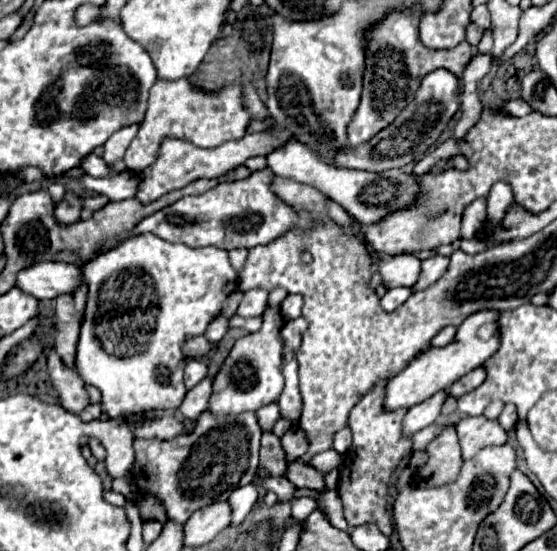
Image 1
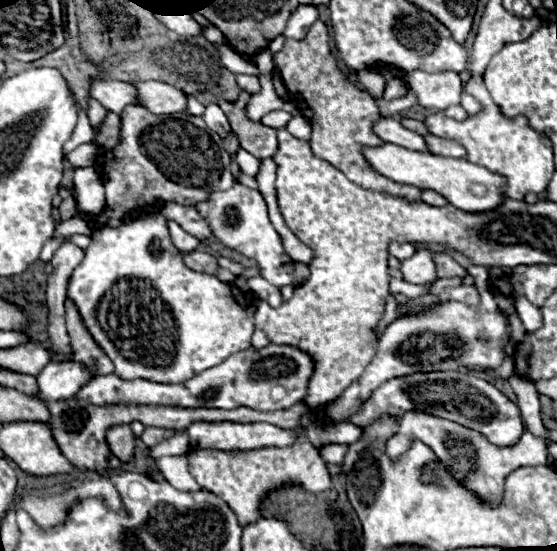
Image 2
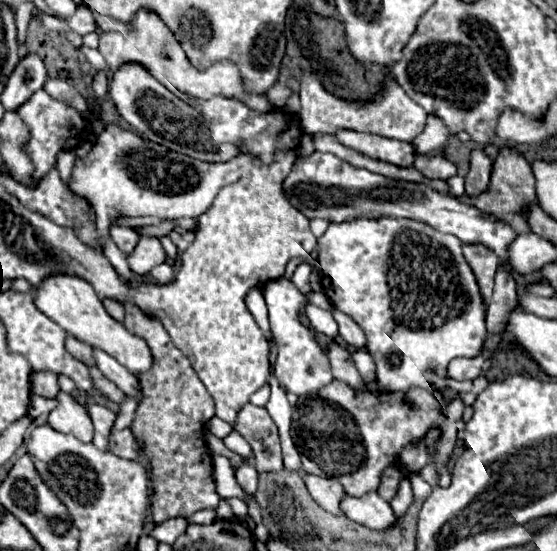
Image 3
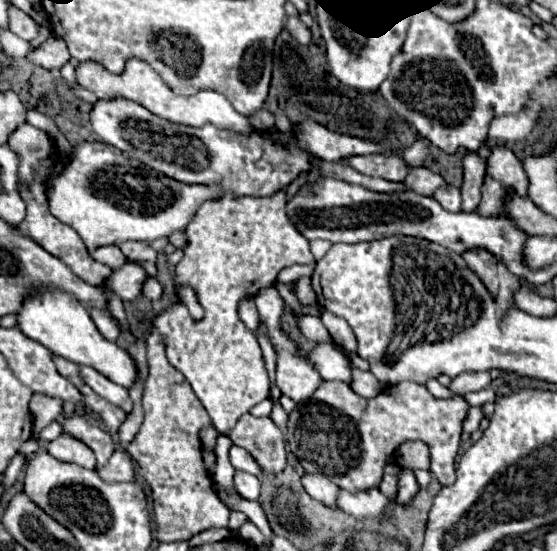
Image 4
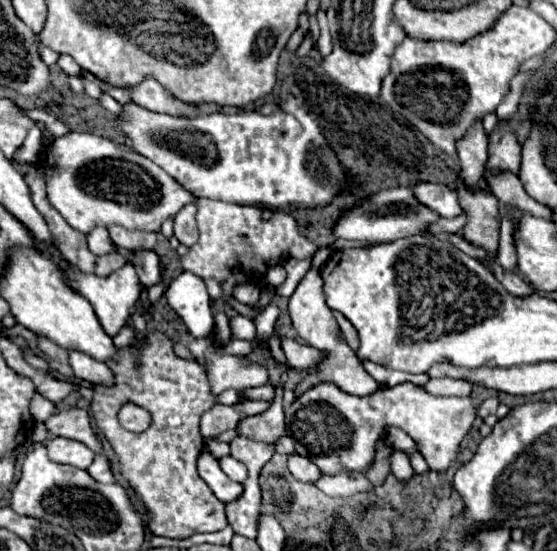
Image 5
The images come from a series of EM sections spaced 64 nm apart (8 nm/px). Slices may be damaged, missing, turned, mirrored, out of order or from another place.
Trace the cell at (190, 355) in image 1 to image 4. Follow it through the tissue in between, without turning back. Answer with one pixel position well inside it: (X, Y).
(341, 329)

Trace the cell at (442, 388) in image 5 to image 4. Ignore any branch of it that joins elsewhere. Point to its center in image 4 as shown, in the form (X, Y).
(472, 382)

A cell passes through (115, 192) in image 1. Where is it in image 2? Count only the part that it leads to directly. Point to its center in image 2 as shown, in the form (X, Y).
(179, 443)

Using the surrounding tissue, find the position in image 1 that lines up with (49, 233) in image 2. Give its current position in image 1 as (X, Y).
(69, 423)

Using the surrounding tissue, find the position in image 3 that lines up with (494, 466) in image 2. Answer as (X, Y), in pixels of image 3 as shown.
(138, 24)

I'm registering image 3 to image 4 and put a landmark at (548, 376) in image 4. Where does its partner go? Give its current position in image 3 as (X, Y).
(537, 370)

